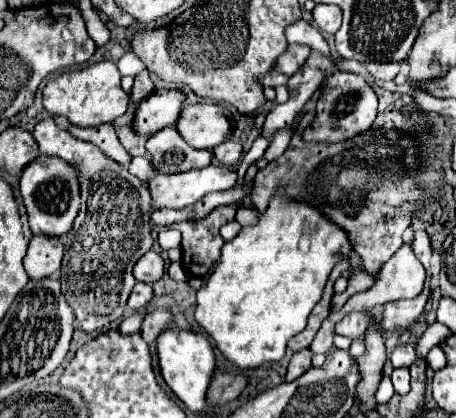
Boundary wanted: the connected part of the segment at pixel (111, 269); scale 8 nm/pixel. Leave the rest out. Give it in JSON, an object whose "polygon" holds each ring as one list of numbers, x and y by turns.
{"polygon":[[46,118,42,122,38,122,34,126,32,132,40,156,58,156,62,160,66,160,76,172,78,172,78,182,80,182,80,212,74,220,72,230,66,234,66,242,64,242,64,260,62,260,62,268,60,268,60,284,62,284,62,292,66,296,68,306,74,312,76,318,76,326,88,334,102,330,104,326,116,322,126,308,126,300,130,296,130,290,134,288,136,280,132,276,132,268,138,262,140,256,144,256,150,248,152,248,152,234,144,234,144,214,152,214,152,194,148,190,148,182,142,182,140,178,132,176,122,164,110,160,108,156,104,156,104,152,84,140,74,138,68,130,62,130,56,126,56,122,52,118]]}

